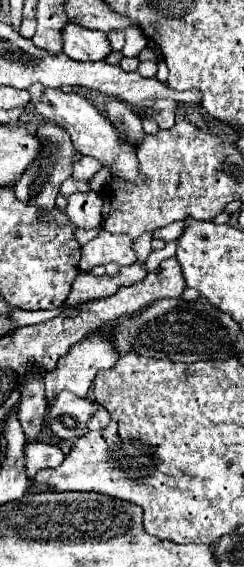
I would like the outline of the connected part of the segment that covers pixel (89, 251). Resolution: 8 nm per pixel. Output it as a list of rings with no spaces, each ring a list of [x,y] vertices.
[[[100,230],[100,234],[82,246],[80,270],[92,270],[94,266],[106,266],[116,262],[120,266],[130,266],[136,262],[132,252],[132,238],[126,234],[110,234]]]

